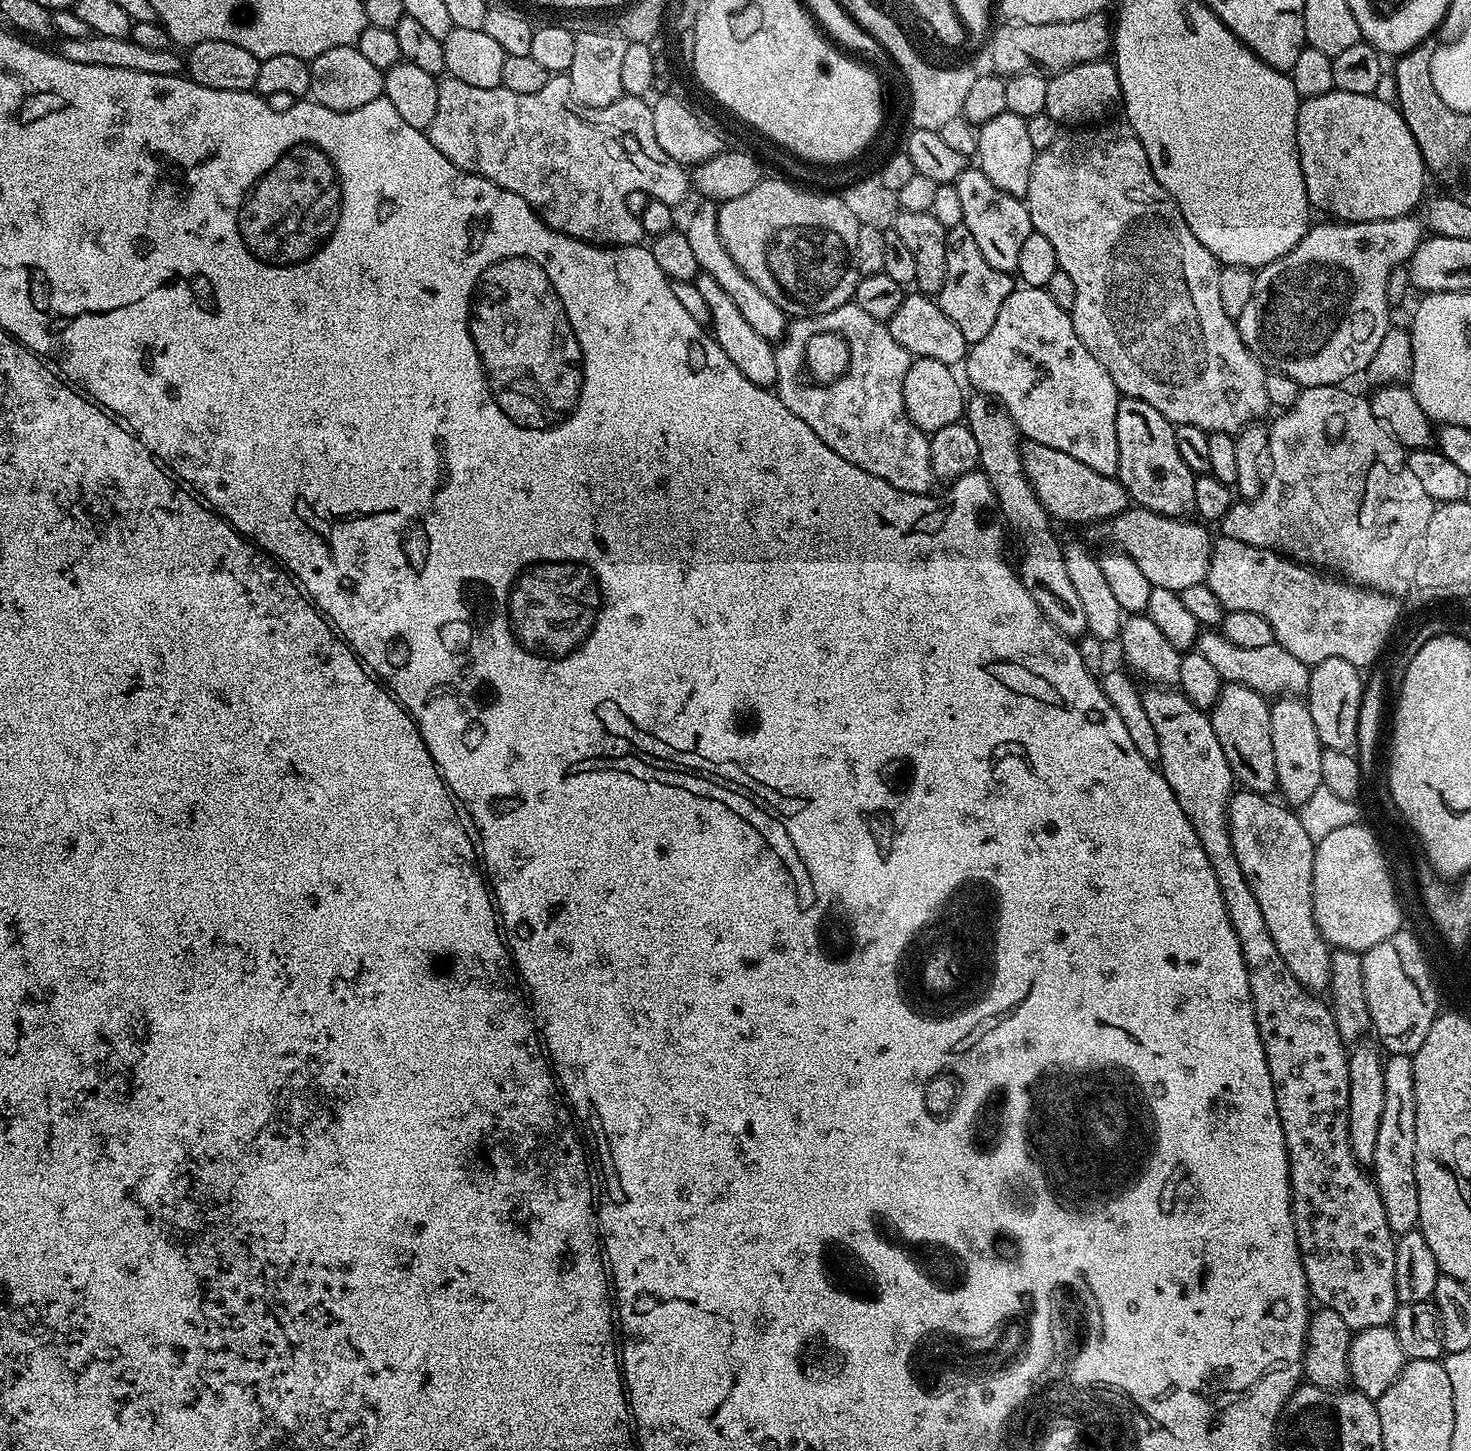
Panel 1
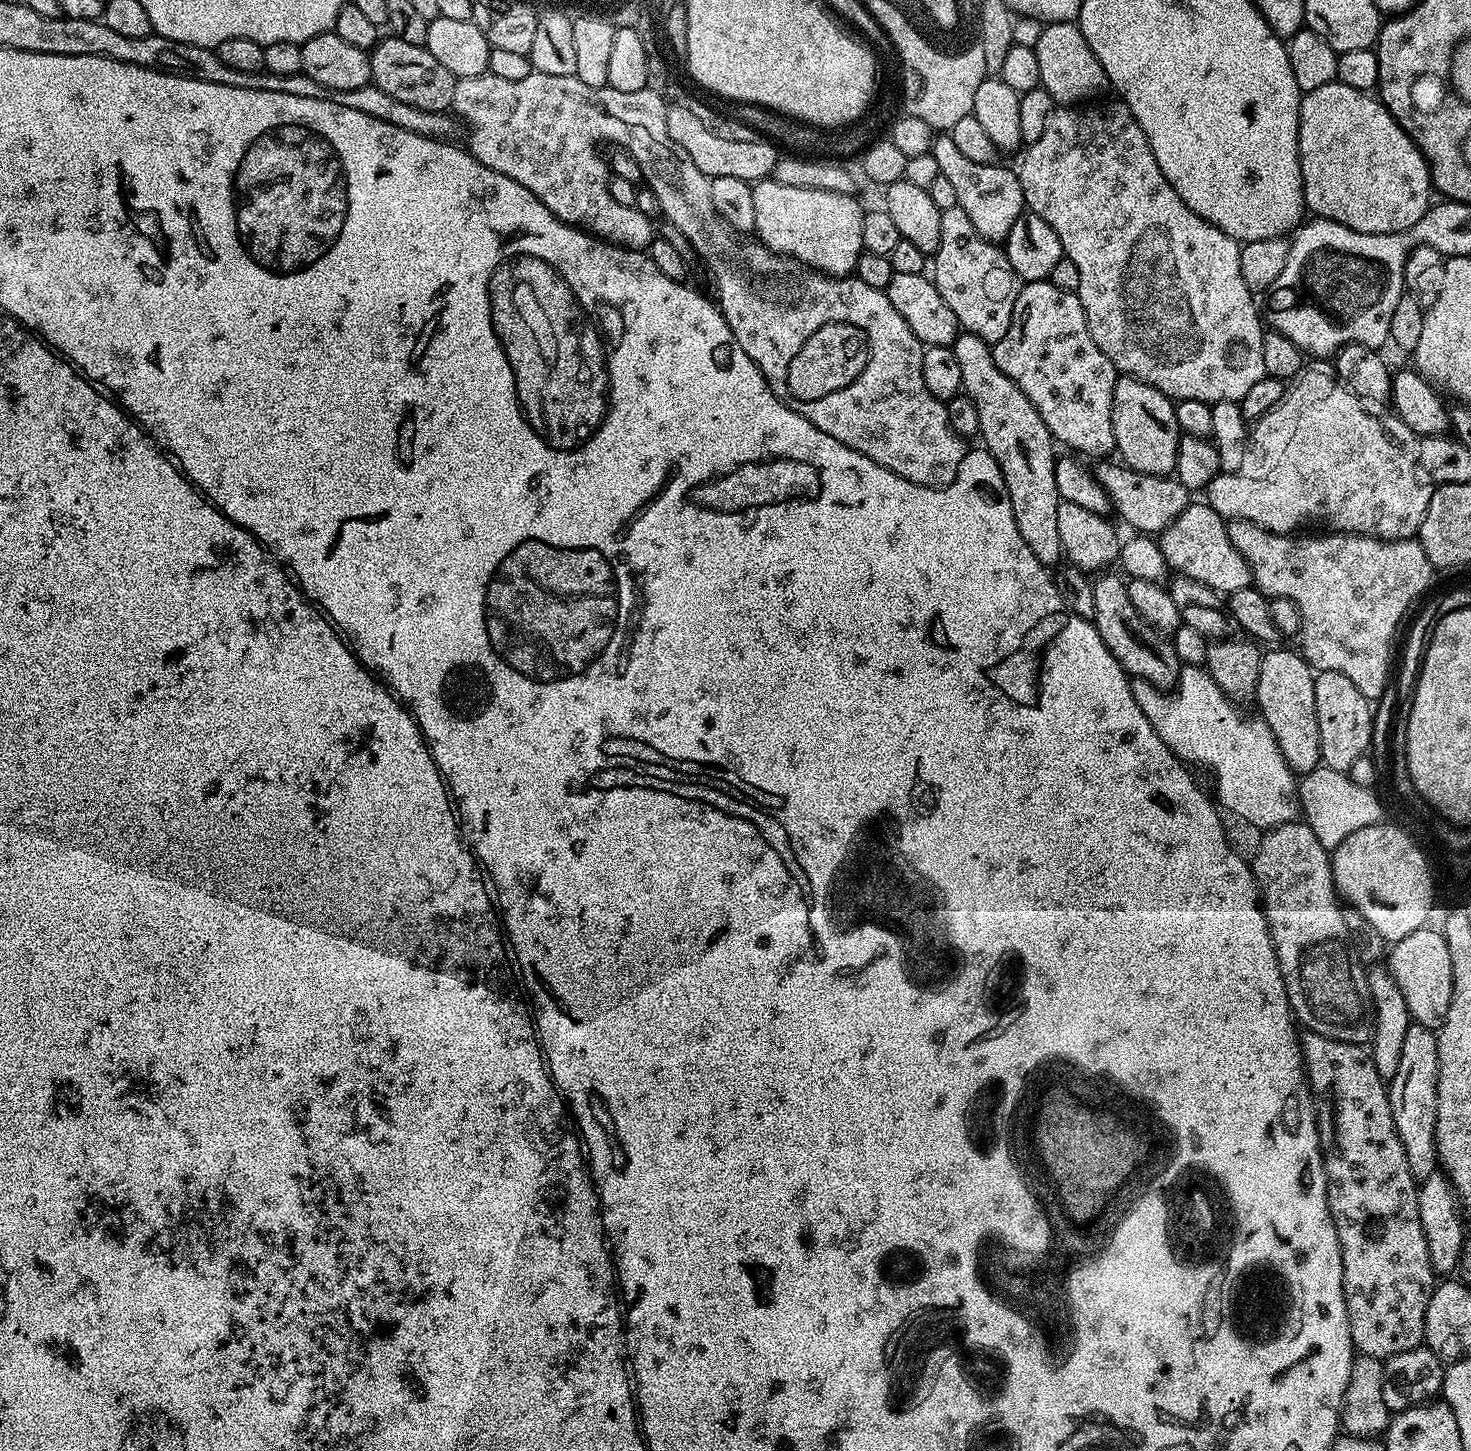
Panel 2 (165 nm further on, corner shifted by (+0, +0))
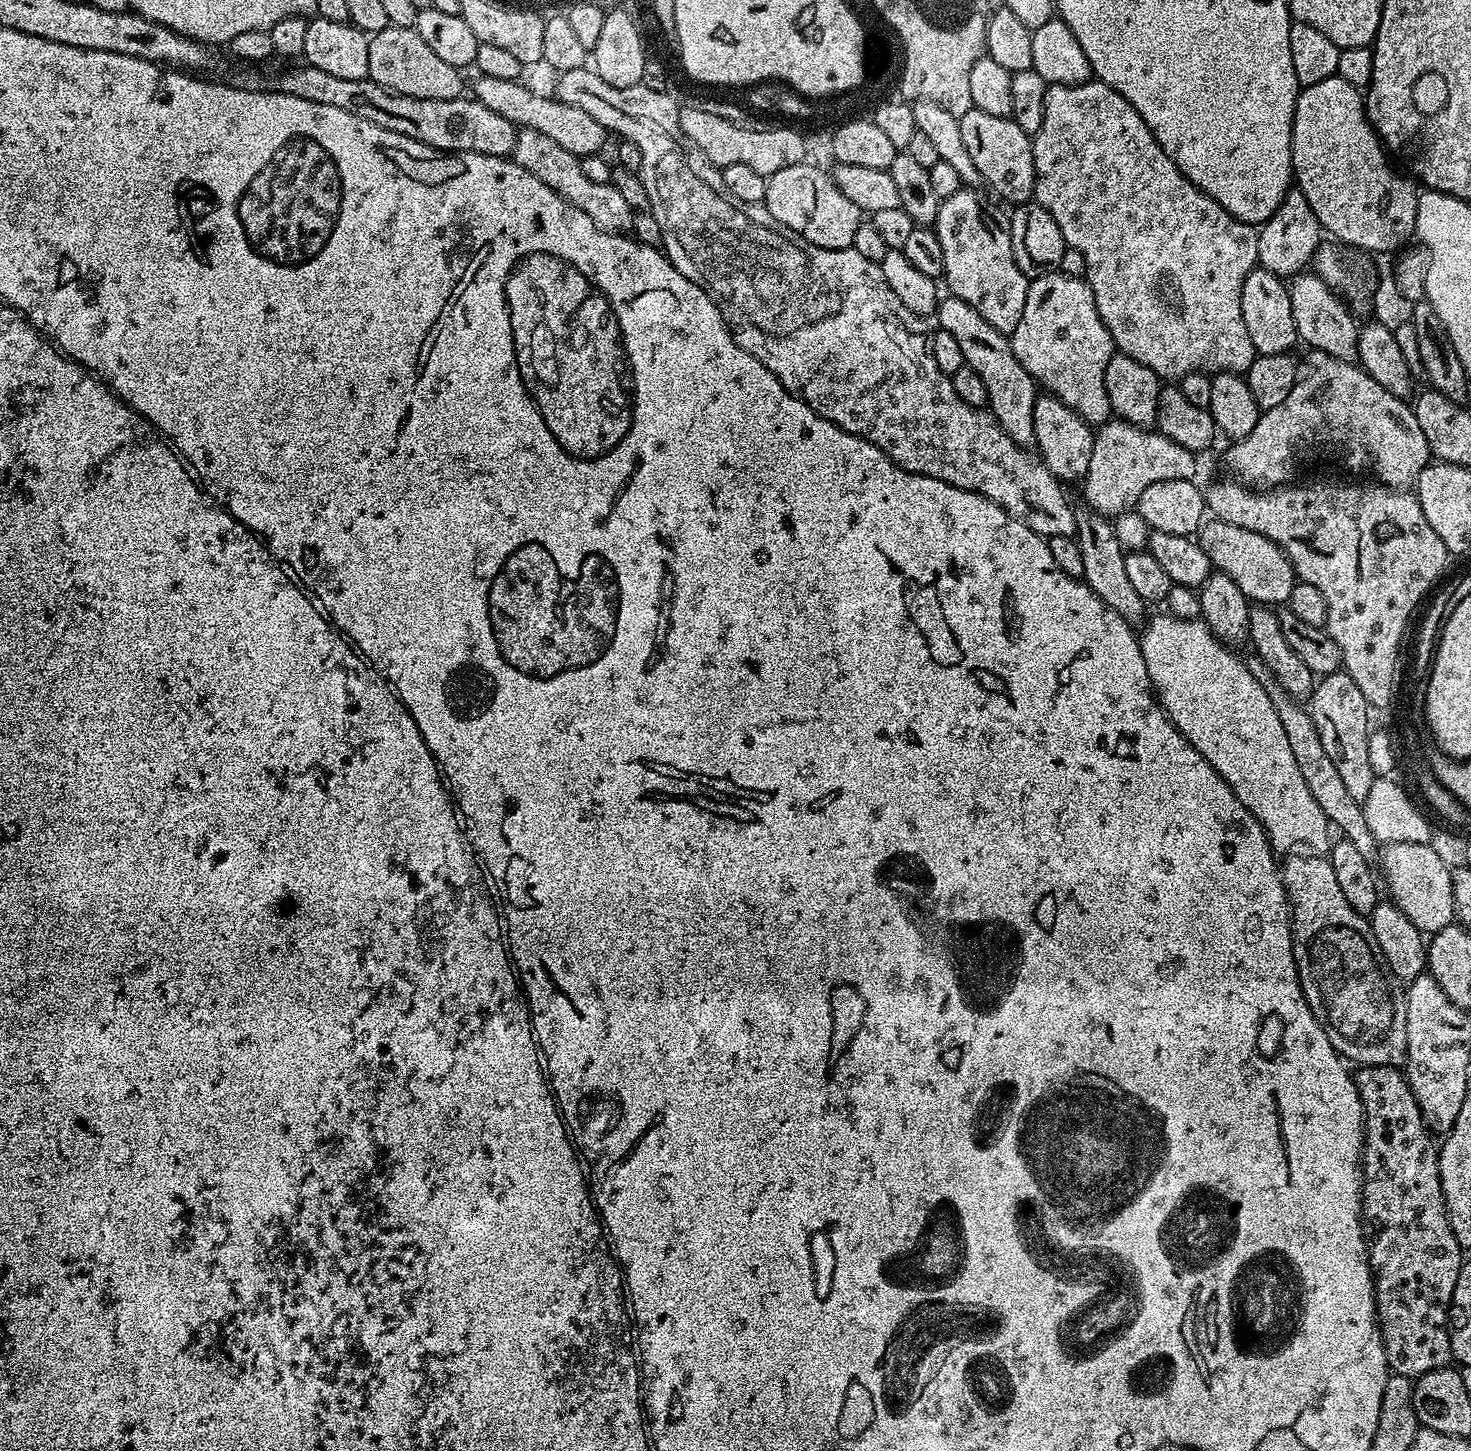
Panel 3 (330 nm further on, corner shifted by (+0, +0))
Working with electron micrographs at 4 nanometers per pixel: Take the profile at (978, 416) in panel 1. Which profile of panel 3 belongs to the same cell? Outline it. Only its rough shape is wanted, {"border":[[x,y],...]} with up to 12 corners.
{"border":[[945,295],[934,313],[981,376],[992,416],[1035,445],[1038,385],[1011,339]]}

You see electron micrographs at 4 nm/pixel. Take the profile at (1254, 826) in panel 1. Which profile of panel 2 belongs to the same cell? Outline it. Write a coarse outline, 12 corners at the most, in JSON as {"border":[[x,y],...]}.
{"border":[[1303,822],[1250,867],[1292,1015],[1367,1045],[1368,974]]}

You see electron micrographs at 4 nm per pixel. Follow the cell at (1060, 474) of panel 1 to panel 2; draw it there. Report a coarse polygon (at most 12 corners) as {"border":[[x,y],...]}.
{"border":[[1095,465],[1108,503],[1140,534],[1159,534],[1190,503],[1172,476]]}

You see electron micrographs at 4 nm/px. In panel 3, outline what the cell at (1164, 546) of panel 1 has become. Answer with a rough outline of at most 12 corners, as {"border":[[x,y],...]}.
{"border":[[1212,518],[1198,543],[1249,601],[1287,605],[1298,581],[1274,542]]}

